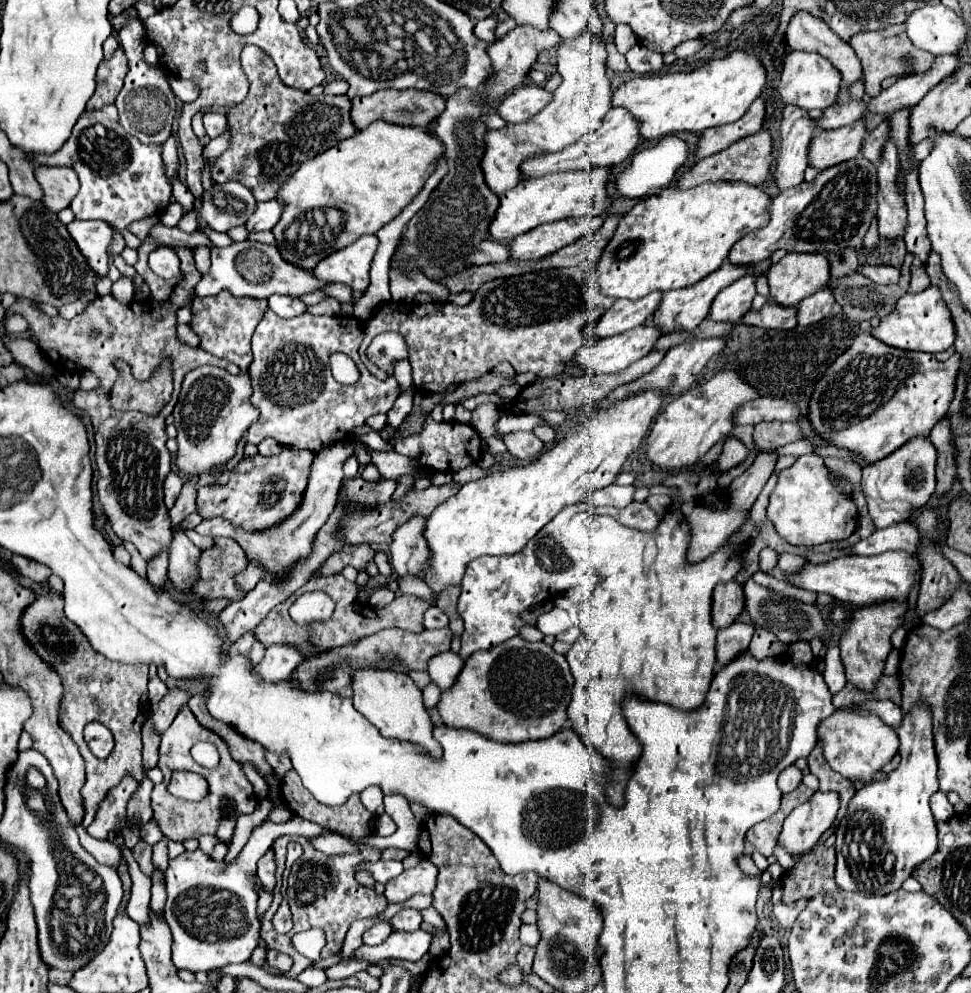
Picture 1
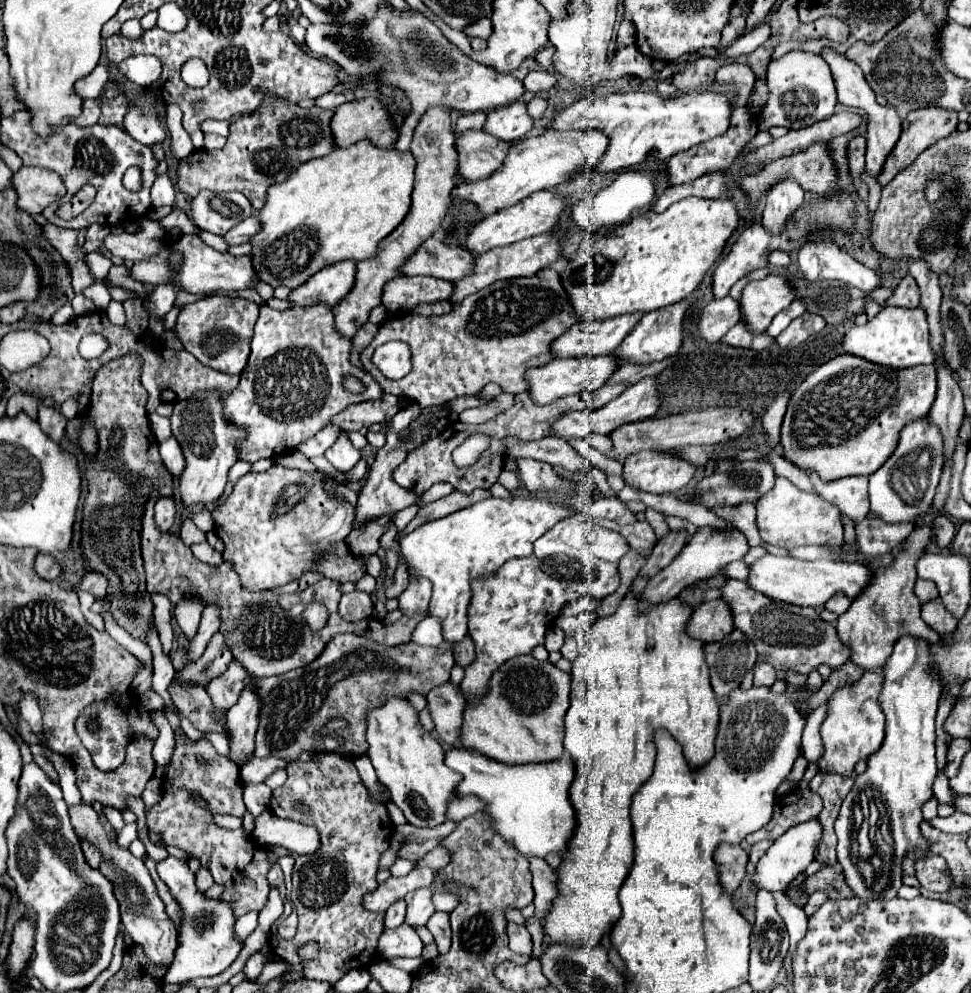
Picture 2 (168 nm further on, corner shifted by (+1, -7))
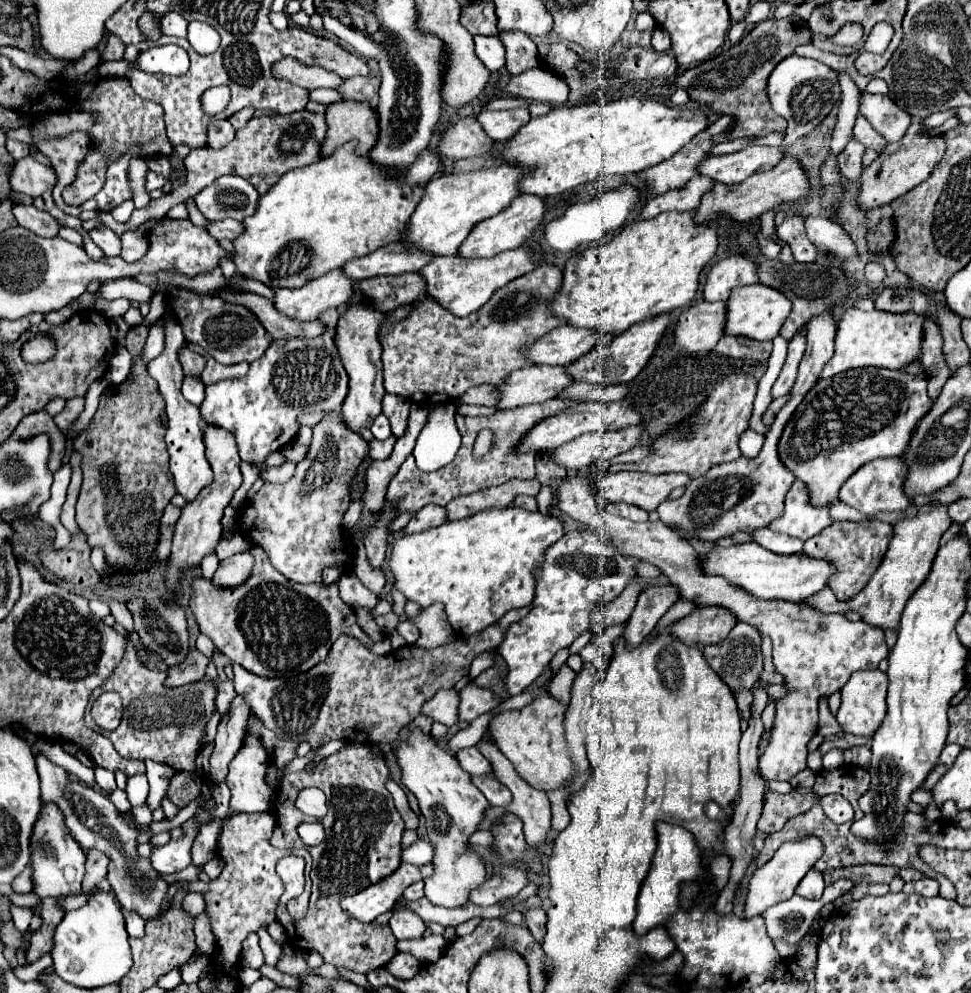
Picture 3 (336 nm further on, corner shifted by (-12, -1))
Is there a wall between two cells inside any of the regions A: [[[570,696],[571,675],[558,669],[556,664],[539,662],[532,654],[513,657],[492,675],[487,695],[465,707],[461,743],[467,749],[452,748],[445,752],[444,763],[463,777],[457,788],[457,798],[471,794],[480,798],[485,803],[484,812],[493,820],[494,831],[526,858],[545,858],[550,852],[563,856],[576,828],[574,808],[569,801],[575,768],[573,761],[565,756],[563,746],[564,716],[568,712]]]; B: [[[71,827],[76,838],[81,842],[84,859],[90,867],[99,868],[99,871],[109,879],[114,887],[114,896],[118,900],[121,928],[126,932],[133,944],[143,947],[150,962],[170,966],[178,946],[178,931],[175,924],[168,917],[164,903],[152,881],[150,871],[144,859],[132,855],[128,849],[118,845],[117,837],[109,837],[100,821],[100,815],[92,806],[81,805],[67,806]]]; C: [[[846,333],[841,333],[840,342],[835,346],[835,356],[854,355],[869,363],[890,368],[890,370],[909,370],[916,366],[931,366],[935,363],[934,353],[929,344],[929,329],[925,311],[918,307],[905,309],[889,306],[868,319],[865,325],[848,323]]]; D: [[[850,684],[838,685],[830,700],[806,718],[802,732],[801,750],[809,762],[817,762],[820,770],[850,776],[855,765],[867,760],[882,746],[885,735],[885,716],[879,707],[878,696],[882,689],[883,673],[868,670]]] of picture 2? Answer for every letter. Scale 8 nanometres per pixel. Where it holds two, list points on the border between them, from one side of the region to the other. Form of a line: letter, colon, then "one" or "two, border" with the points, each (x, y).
A: two, border (466, 749), (477, 750), (488, 758), (503, 762), (506, 765), (555, 761), (564, 756)
B: two, border (81, 842), (89, 842), (98, 849), (100, 855), (99, 867)
C: one
D: two, border (827, 701), (825, 716), (819, 728), (824, 749), (821, 757), (816, 761)

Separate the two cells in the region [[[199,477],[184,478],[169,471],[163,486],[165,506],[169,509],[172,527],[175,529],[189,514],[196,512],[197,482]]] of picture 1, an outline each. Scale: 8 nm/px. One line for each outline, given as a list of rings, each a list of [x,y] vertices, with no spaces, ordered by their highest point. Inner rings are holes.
[[[169,471],[169,475],[167,475],[163,486],[164,502],[168,509],[173,508],[173,505],[175,505],[175,501],[181,493],[184,479],[185,478],[182,476],[182,474]]]
[[[190,477],[184,479],[181,493],[175,501],[173,508],[169,509],[169,515],[172,521],[172,527],[175,529],[189,514],[196,512],[197,482],[199,477]]]

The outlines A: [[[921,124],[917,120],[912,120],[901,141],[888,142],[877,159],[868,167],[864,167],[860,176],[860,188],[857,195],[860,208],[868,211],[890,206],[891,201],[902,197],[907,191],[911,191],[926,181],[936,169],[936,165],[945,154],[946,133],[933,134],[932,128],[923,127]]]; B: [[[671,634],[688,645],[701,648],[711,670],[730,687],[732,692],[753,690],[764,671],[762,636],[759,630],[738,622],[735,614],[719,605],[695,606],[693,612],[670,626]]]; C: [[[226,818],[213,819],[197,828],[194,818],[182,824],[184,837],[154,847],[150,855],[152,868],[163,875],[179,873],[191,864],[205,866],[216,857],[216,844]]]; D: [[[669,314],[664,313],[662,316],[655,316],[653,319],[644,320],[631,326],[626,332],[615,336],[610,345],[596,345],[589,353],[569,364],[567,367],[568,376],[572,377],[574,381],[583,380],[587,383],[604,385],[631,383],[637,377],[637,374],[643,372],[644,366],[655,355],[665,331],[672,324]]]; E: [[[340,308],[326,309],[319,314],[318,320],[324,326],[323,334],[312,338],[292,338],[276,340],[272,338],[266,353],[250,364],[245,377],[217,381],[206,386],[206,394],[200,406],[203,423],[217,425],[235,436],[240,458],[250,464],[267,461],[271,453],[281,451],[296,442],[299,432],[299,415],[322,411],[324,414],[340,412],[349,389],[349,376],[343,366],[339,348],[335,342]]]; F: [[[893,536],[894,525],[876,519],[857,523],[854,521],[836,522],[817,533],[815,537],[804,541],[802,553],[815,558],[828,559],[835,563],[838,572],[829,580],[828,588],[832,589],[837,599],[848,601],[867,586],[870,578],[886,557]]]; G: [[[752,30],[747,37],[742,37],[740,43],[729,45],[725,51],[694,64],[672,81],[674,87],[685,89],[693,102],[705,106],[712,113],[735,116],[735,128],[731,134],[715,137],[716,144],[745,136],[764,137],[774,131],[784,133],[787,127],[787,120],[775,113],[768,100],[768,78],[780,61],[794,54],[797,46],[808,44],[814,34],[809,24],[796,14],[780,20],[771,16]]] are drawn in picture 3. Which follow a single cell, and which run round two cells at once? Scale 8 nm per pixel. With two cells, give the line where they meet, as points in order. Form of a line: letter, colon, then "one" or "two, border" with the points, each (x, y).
A: one
B: two, border (737, 621), (727, 635), (719, 642), (707, 644), (701, 648)
C: two, border (197, 828), (190, 849), (192, 863)
D: one
E: one
F: one
G: one

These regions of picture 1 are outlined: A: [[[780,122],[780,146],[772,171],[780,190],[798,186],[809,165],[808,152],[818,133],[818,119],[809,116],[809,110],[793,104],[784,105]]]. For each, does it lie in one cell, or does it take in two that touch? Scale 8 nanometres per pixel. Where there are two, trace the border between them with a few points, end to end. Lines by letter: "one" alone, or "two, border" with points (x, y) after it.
A: one

